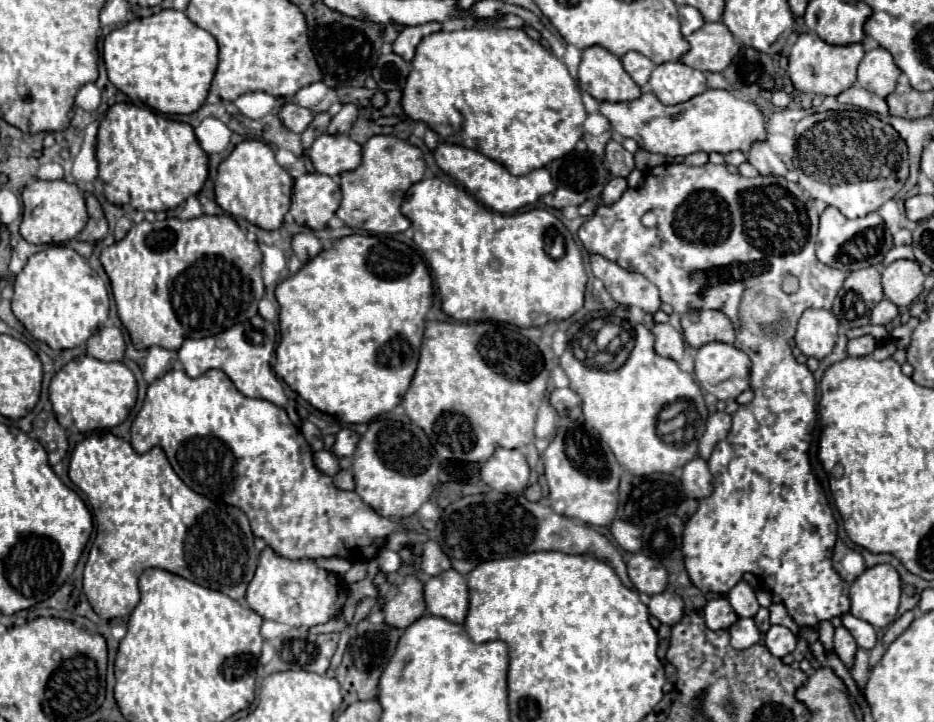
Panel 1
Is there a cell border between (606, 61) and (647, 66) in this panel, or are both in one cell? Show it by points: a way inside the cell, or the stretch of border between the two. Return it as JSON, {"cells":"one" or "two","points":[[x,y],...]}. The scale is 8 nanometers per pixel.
{"cells":"two","points":[[621,57],[624,70],[643,89]]}

